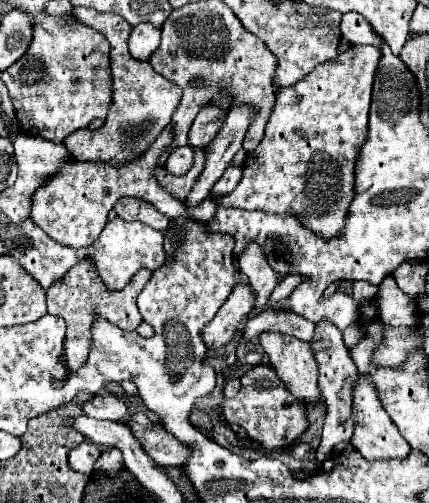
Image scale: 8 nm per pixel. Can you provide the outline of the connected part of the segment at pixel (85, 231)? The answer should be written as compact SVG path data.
M167 126L149 146L149 150L145 150L143 156L137 160L129 160L123 164L69 160L61 168L61 172L55 172L53 176L45 178L45 182L35 190L31 204L31 220L55 242L71 248L87 248L89 244L93 244L107 224L107 214L123 196L143 198L169 218L189 216L203 224L215 220L217 204L211 198L201 200L201 204L197 206L187 206L159 184L155 170L159 168L159 156L169 150L169 144L173 144L173 126Z

